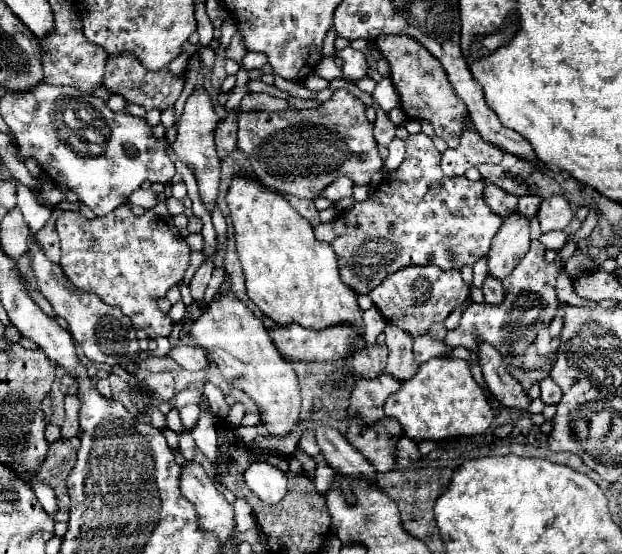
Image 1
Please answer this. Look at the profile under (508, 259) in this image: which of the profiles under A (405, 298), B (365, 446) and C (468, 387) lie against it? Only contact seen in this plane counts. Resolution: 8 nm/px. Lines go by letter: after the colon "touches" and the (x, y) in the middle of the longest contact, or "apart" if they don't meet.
A: apart
B: apart
C: apart

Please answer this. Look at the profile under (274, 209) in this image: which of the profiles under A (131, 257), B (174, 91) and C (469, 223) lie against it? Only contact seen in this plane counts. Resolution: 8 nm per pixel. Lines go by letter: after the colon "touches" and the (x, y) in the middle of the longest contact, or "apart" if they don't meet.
A: apart
B: apart
C: touches (336, 261)

